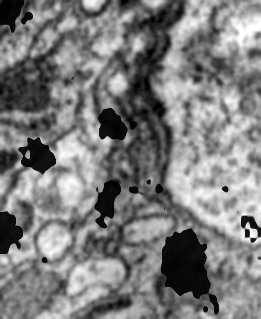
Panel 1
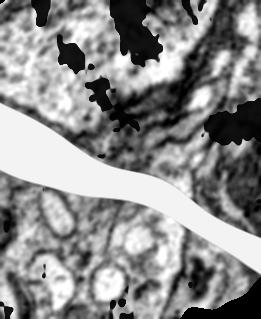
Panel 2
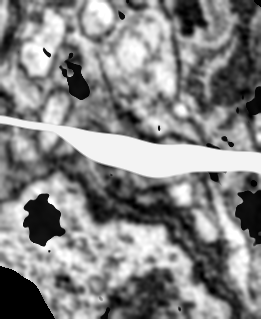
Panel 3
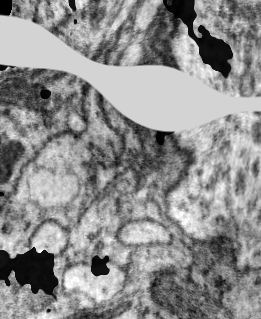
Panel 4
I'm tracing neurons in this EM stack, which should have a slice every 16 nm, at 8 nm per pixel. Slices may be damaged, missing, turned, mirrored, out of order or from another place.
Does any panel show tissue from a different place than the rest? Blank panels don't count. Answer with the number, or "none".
none

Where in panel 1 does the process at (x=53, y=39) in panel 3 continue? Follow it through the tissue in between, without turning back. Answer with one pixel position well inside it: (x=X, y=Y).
(x=90, y=272)

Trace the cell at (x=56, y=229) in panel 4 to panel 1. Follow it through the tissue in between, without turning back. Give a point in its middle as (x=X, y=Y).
(x=56, y=239)

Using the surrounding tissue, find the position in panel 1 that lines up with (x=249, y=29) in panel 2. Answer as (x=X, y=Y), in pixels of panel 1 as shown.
(x=149, y=0)

